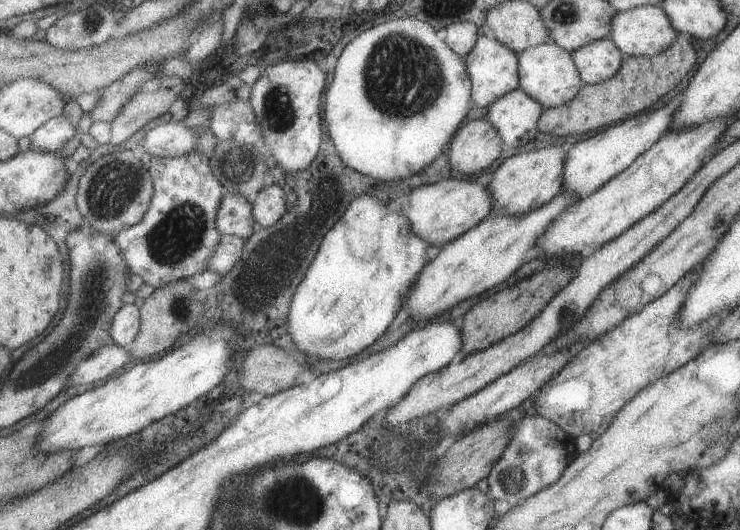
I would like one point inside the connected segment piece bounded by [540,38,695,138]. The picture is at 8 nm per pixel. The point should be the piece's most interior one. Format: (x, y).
(641, 81)

